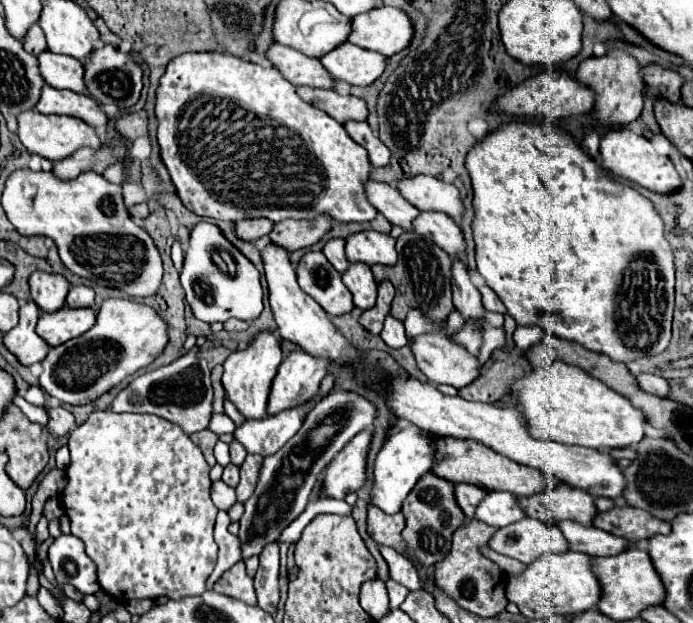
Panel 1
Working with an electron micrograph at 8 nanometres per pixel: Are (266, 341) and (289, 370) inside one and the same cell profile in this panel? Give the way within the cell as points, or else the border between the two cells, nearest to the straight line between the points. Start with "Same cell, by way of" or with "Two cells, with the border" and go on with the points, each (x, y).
Two cells, with the border (267, 416), (266, 407), (272, 381), (278, 374), (283, 358)

